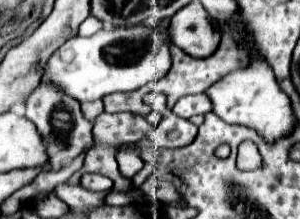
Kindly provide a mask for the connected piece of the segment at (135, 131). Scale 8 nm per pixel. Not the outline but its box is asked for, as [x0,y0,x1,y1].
[67,113,151,193]

